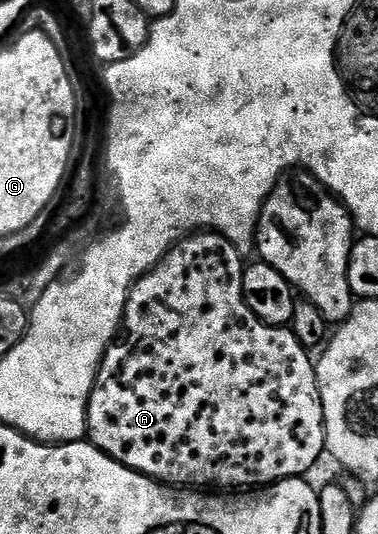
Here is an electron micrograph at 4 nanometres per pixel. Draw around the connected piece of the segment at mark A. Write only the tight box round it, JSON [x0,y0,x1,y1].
[86,231,326,491]

